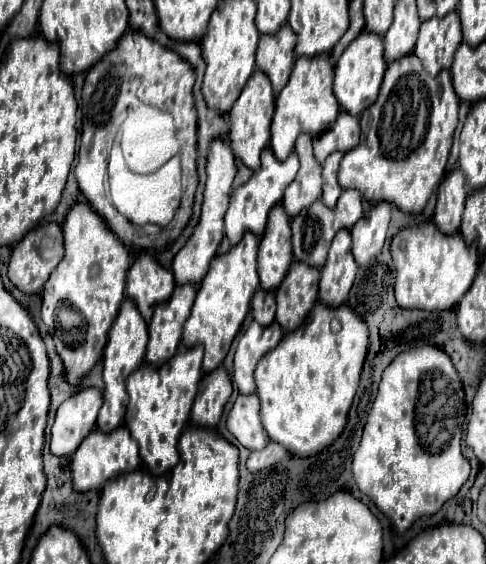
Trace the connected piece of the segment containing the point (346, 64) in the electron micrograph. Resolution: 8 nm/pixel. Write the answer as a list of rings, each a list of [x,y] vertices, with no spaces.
[[[362,32],[356,40],[350,42],[350,46],[344,50],[336,64],[336,74],[334,74],[334,92],[336,98],[342,106],[342,110],[358,116],[362,114],[374,100],[378,98],[378,90],[382,84],[382,76],[386,70],[386,60],[384,60],[384,40],[382,36],[374,32]]]

